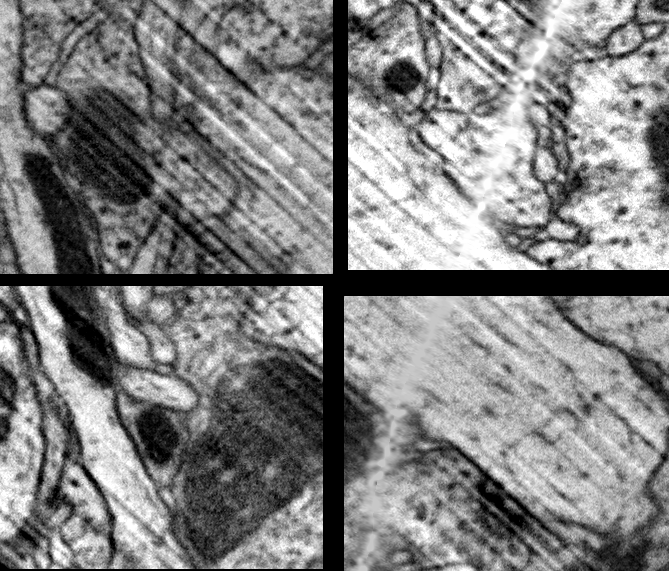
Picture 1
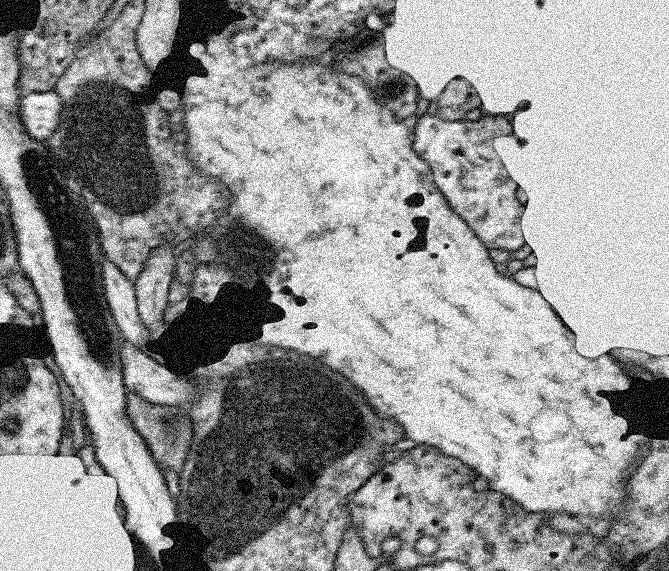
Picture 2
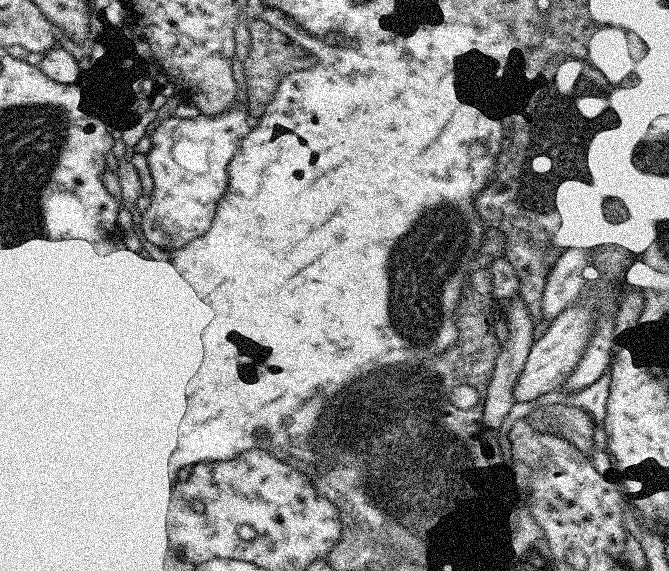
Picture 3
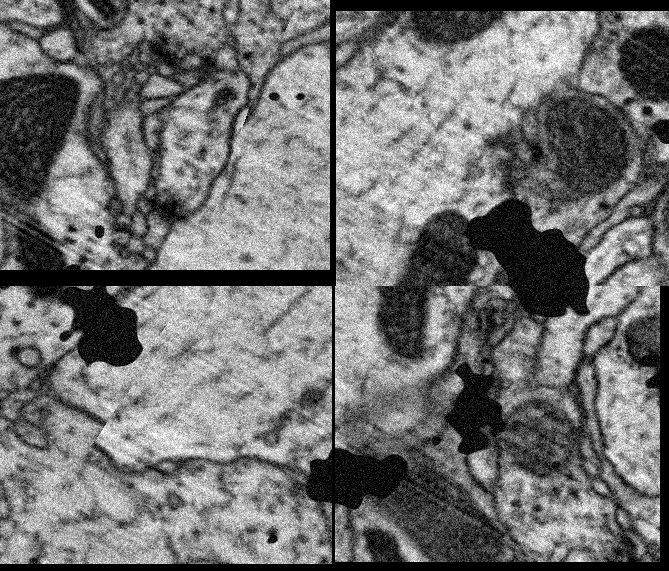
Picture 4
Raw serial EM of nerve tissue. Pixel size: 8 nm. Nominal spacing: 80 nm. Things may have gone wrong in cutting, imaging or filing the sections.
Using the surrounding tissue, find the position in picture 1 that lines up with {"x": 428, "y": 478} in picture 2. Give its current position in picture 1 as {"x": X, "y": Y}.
{"x": 440, "y": 481}

